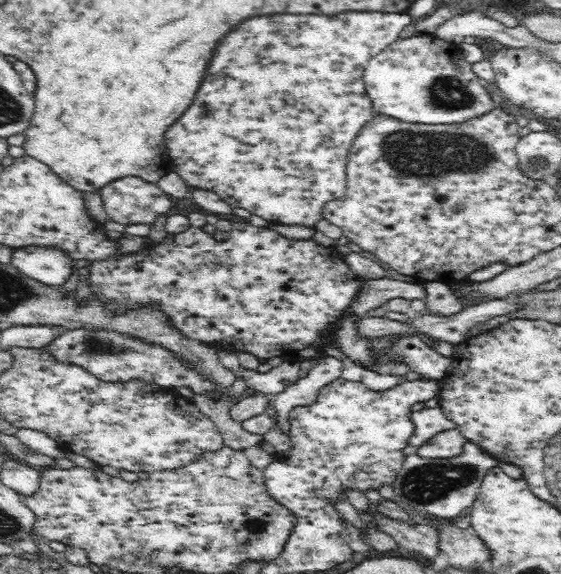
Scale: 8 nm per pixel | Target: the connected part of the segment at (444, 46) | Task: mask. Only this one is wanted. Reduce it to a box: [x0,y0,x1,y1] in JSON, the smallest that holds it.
[365,35,496,124]

